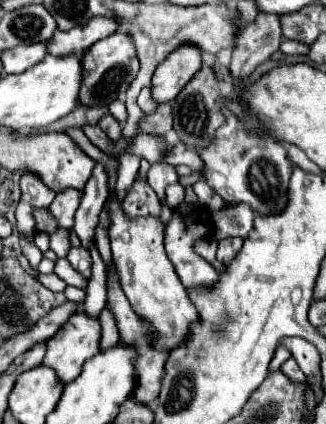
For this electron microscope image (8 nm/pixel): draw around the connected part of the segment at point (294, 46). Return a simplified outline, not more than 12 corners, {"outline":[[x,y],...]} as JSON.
{"outline":[[284,39],[280,51],[286,55],[306,55],[310,45]]}

